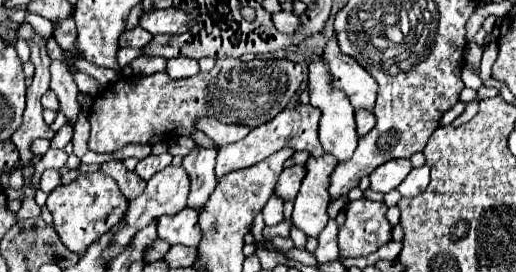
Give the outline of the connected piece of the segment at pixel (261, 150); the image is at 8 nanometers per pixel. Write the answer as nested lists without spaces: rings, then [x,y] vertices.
[[[297,103],[295,107],[287,107],[283,109],[277,117],[273,117],[271,121],[267,121],[265,125],[259,125],[255,129],[251,129],[251,133],[239,141],[239,143],[231,143],[231,145],[223,145],[219,147],[219,155],[217,155],[217,165],[215,165],[215,177],[223,177],[231,171],[239,171],[245,167],[251,167],[263,159],[267,159],[269,155],[281,151],[283,147],[291,147],[293,151],[307,151],[311,157],[321,157],[323,155],[323,147],[317,139],[317,123],[319,123],[319,113],[317,107],[311,107],[309,103]]]

